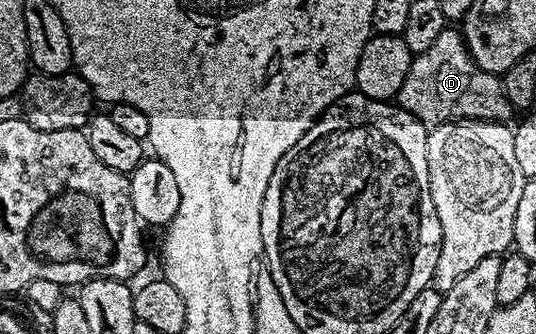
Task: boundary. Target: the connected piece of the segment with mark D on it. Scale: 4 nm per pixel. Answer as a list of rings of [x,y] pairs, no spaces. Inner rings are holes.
[[[448,29],[425,49],[425,53],[414,56],[411,61],[411,68],[405,77],[405,85],[401,85],[397,96],[397,103],[404,111],[418,119],[424,125],[438,125],[450,123],[456,119],[490,119],[492,121],[510,120],[513,115],[513,108],[507,94],[503,92],[503,81],[500,76],[492,71],[483,71],[467,50],[467,42],[463,40],[458,30]]]

